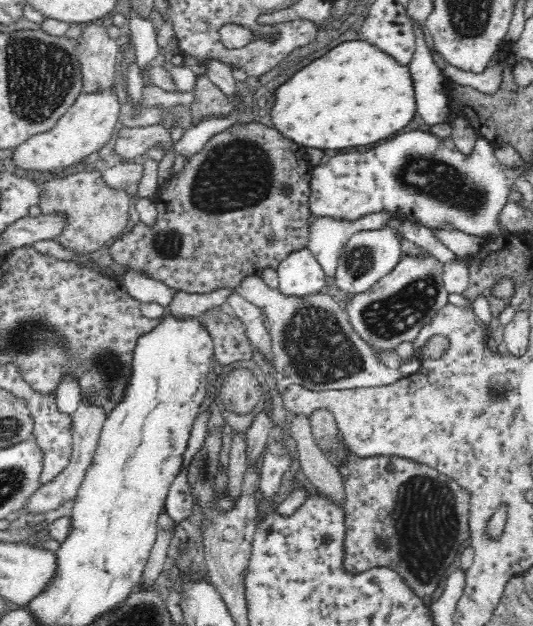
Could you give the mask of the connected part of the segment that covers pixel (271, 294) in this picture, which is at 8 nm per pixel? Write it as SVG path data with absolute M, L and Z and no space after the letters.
M259 275L247 278L235 290L242 298L257 306L265 315L265 326L272 338L271 353L274 368L277 370L277 390L283 392L291 384L300 384L309 390L346 390L366 387L390 385L403 379L400 370L385 366L383 358L377 349L373 350L367 341L359 336L349 320L346 310L335 302L331 295L317 293L306 298L284 296L280 290L271 288L263 283Z

